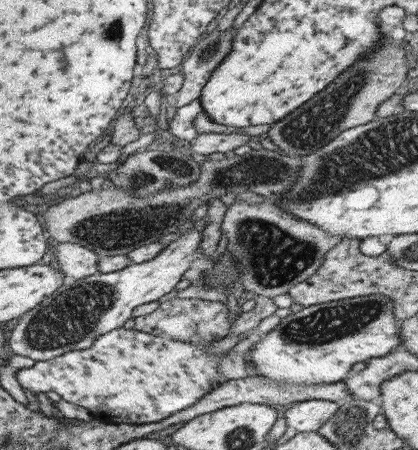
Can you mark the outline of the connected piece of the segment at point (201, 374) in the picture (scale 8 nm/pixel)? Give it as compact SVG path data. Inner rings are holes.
M123 327L112 329L111 331L105 332L104 334L101 334L100 336L97 336L93 341L92 344L85 349L77 350L77 351L68 351L64 352L64 354L61 354L60 356L55 356L54 358L48 359L48 360L39 360L34 361L34 365L31 368L20 368L20 370L16 370L16 381L22 386L23 389L31 390L32 392L35 392L36 394L38 392L48 392L49 390L52 390L52 392L56 392L62 400L66 400L66 402L70 402L72 404L82 406L82 408L86 408L86 410L91 415L91 418L101 422L101 423L118 423L118 424L142 424L142 423L153 423L159 420L162 420L163 418L166 418L167 416L173 415L174 413L177 413L179 410L182 410L183 408L186 408L187 406L192 406L200 397L203 397L204 395L208 394L210 391L213 390L214 387L217 387L220 383L223 383L224 380L220 379L220 374L217 369L218 365L218 359L221 358L225 353L229 352L229 350L225 351L223 354L212 354L208 355L206 354L205 348L209 346L209 344L205 344L205 346L198 346L197 344L190 344L188 342L180 342L179 340L172 340L169 337L162 337L162 336L154 336L150 334L146 334L145 332L135 331L134 329L124 329Z

